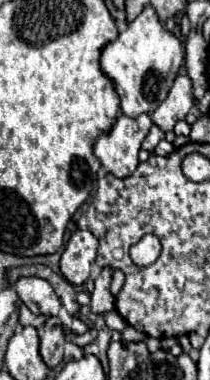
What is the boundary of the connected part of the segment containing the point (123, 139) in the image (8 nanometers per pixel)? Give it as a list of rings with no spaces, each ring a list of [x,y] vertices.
[[[119,114],[109,132],[103,132],[95,142],[95,156],[107,168],[107,172],[125,178],[135,172],[139,164],[139,148],[151,128],[149,114],[129,118]]]

